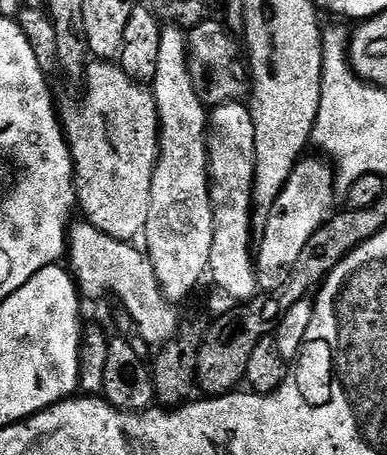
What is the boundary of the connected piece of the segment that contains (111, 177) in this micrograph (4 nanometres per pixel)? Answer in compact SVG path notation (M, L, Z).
M96 59L87 66L87 73L84 74L82 80L84 87L84 105L68 105L59 110L58 116L62 122L64 131L64 140L68 143L68 149L72 153L72 167L74 170L74 180L76 183L76 200L78 202L79 212L84 212L83 220L104 232L108 236L112 236L116 240L124 242L135 242L137 238L144 232L144 224L147 221L147 211L150 207L151 197L151 180L154 179L156 160L159 155L159 139L157 137L157 115L155 97L151 88L145 87L141 82L133 81L127 77L119 64L113 63L108 59Z

